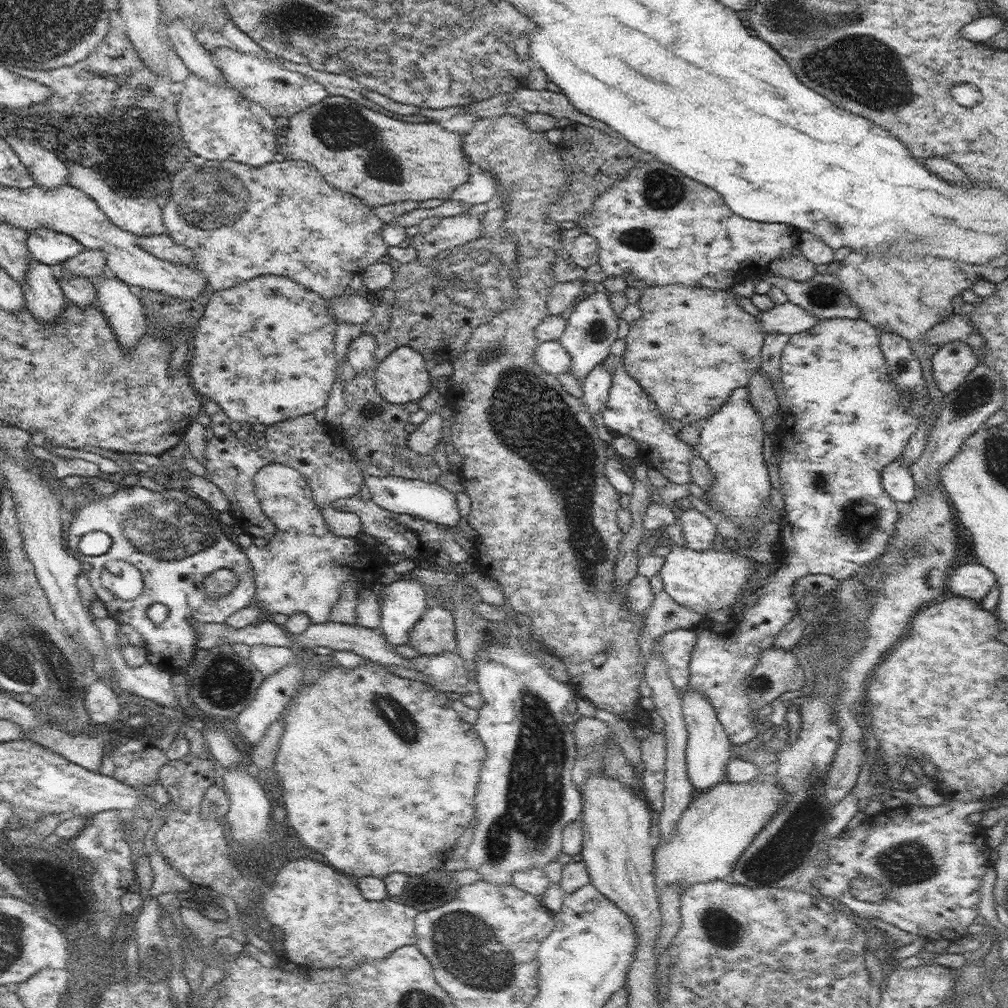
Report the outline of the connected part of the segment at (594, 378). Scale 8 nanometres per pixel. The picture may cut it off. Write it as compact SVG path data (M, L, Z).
M598 365L583 380L583 404L592 416L602 412L608 400L614 376L615 374L612 374L604 365Z

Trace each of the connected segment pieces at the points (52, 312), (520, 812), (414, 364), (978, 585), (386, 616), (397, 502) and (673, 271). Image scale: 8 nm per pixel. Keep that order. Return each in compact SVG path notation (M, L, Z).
M34 259L29 265L23 286L25 307L37 321L51 325L65 308L65 294L49 265Z
M516 639L506 641L506 643L498 645L497 642L491 641L485 644L483 652L477 656L476 661L477 677L475 678L480 688L480 694L485 700L484 706L479 710L474 729L478 736L482 739L486 749L486 758L482 763L480 771L480 782L478 783L478 792L476 792L476 828L474 829L474 840L467 848L464 859L467 861L467 868L475 870L483 876L483 880L488 884L510 885L512 875L515 872L524 872L538 868L546 868L553 860L557 860L563 852L563 830L565 826L572 824L572 821L582 816L583 806L581 805L581 792L578 791L576 784L572 781L572 767L577 759L577 746L572 727L564 723L563 715L567 712L566 706L568 702L574 698L572 695L573 688L570 683L562 683L550 677L548 669L544 661L532 655L530 651L524 649L524 646Z
M399 346L374 370L377 391L395 405L420 401L431 389L424 357L414 348Z
M968 563L952 570L946 586L954 595L982 602L996 584L996 575L989 568Z
M399 579L385 585L379 628L390 645L406 645L409 632L427 609L425 585L418 580Z
M383 474L382 476L366 476L365 484L370 489L372 501L385 510L397 514L410 514L428 522L436 522L446 527L456 527L461 520L456 495L436 483L423 482L419 479L406 479Z
M652 160L646 164L638 164L631 168L619 181L609 186L604 192L599 192L595 196L593 206L587 210L577 221L577 226L582 233L593 236L599 246L599 264L608 277L629 276L629 273L636 274L639 280L646 282L647 286L666 286L668 284L681 284L693 287L706 287L712 290L731 290L732 286L740 283L743 279L751 275L758 275L766 272L769 264L776 259L780 259L786 254L792 254L793 249L799 244L800 230L792 225L784 223L765 223L753 221L732 212L732 209L724 202L721 194L713 188L708 188L705 184L686 176L683 172L673 169L672 166Z

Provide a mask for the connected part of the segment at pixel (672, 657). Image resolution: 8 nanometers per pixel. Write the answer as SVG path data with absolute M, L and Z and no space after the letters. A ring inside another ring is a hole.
M695 628L667 632L660 640L659 651L661 657L665 658L665 665L668 665L672 682L678 688L686 688L691 675L689 669L691 654L698 640Z

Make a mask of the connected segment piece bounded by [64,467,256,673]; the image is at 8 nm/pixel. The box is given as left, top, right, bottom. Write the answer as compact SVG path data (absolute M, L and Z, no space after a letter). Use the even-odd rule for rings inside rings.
M168 467L162 471L162 474L155 477L146 474L145 476L137 477L132 475L123 478L117 484L120 486L119 489L109 497L95 495L92 487L77 492L78 505L80 506L78 506L74 516L72 514L65 515L70 526L65 533L64 541L67 549L82 562L83 574L90 581L90 585L92 585L97 597L106 605L108 616L117 619L120 624L130 624L130 626L133 626L142 634L145 640L145 648L150 654L149 662L171 673L177 673L177 671L186 670L191 666L197 649L198 633L195 626L192 626L188 621L188 616L196 618L197 622L202 624L210 624L211 622L222 624L234 612L247 608L250 603L254 602L256 584L254 584L253 568L247 554L236 541L226 537L226 534L220 527L221 521L219 520L218 512L204 503L202 499L188 495L187 493L190 492L189 488L183 487L182 492L180 490L167 489L171 481L171 475L172 469ZM81 494L87 495L84 504L80 503ZM92 531L104 531L112 537L112 546L106 554L102 556L86 556L79 551L80 539L84 534ZM111 560L127 560L138 570L141 570L140 574L142 574L142 580L144 580L142 595L132 600L122 600L112 595L112 592L102 586L101 570L104 568L106 561ZM220 569L233 570L236 573L236 577L240 579L240 584L228 595L221 596L217 600L211 600L206 595L204 580L212 574L211 572ZM155 602L160 602L168 607L168 615L160 624L154 624L146 613L146 610Z

